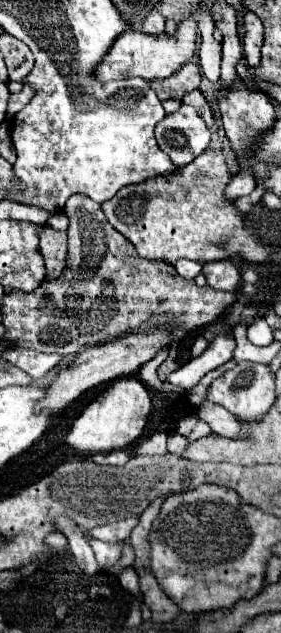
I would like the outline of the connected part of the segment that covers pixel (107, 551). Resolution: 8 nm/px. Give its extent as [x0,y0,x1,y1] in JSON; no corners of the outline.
[87,536,124,570]

